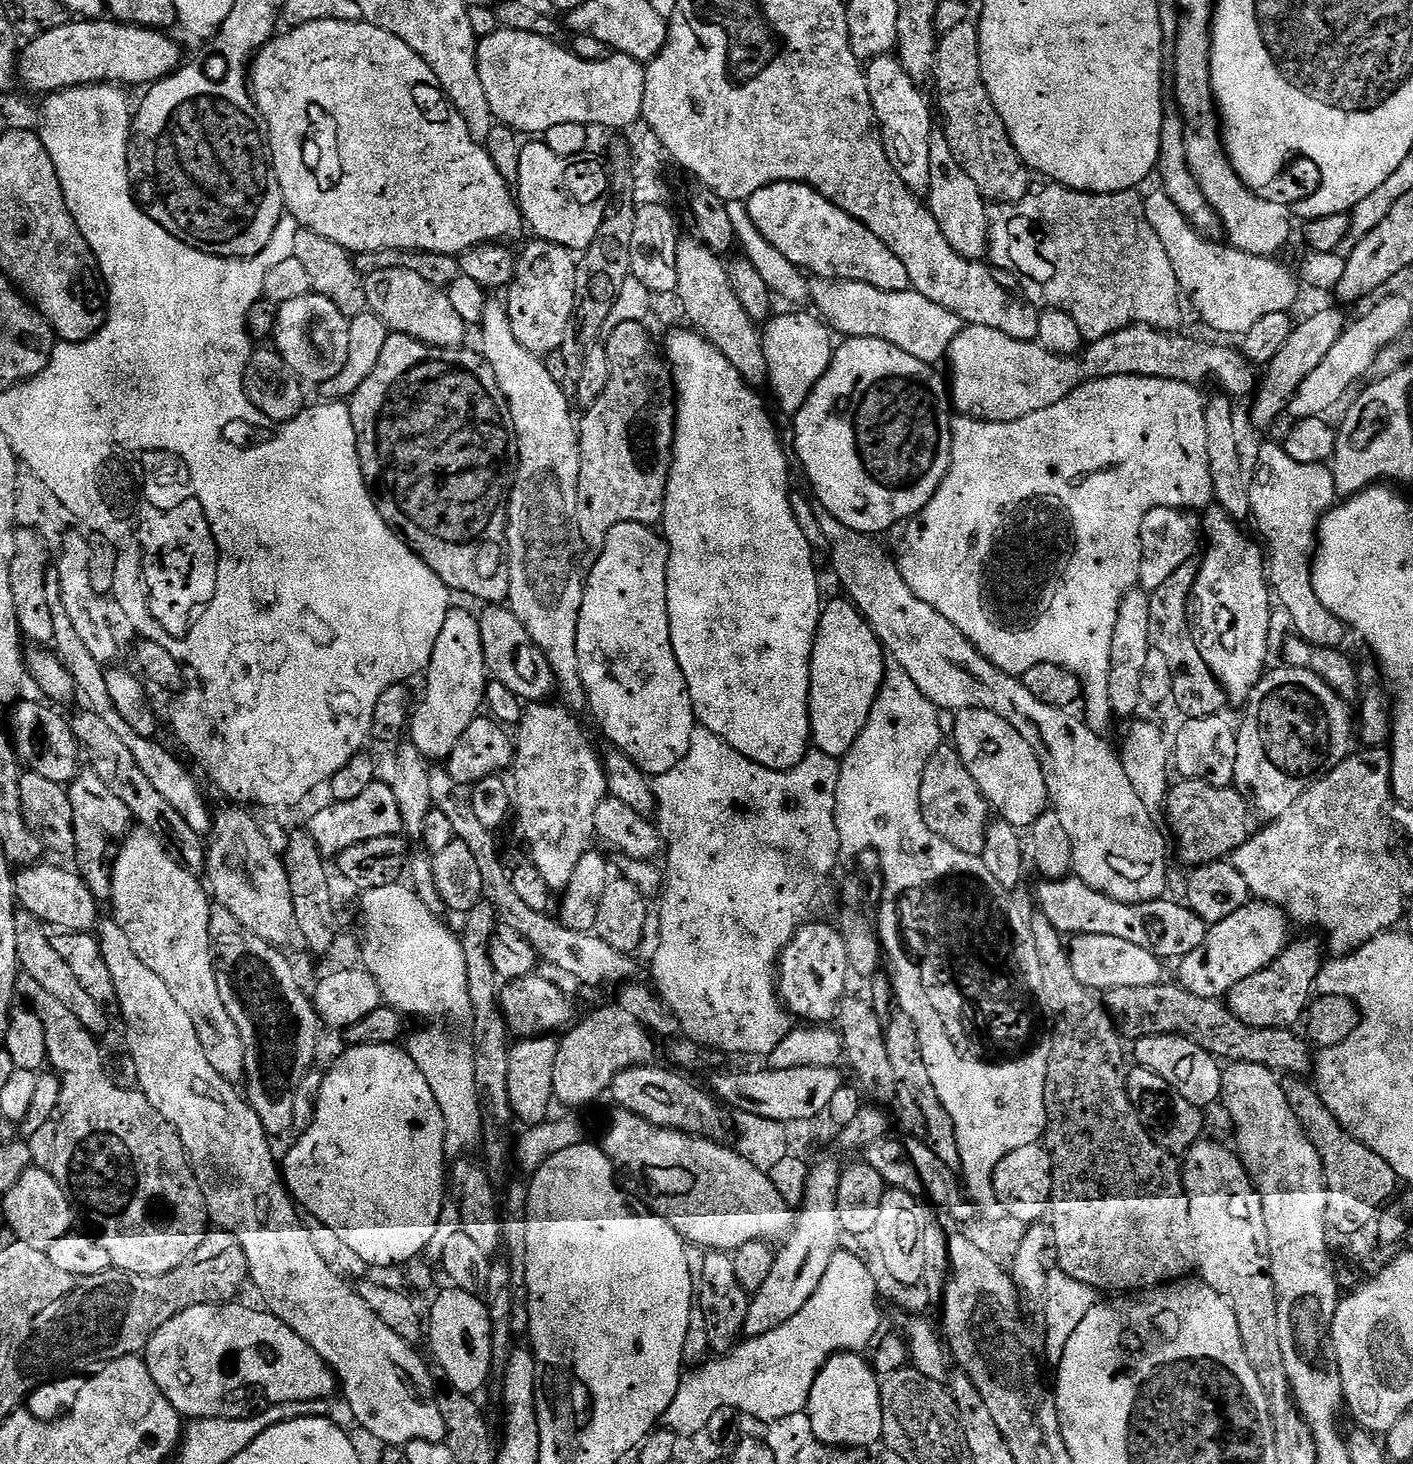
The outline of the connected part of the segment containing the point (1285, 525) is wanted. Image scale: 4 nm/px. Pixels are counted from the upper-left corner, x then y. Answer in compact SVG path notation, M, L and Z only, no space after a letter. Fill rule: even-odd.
M1279 443L1264 444L1256 456L1256 473L1251 473L1248 497L1252 507L1251 519L1256 520L1261 534L1264 535L1266 575L1279 607L1281 604L1288 611L1293 626L1300 631L1297 633L1303 639L1318 645L1319 648L1340 648L1346 635L1345 626L1341 620L1334 618L1334 614L1330 614L1330 610L1326 610L1326 606L1322 606L1322 602L1318 602L1318 594L1314 594L1312 585L1312 562L1318 543L1320 519L1334 507L1338 500L1331 467L1328 464L1294 462L1294 458L1290 458L1290 454L1286 454Z

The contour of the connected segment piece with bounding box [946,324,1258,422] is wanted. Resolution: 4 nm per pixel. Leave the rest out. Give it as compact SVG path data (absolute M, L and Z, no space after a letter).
M970 324L964 327L961 327L960 333L958 334L958 338L954 338L954 342L950 346L950 350L948 351L948 355L946 357L946 365L948 364L948 368L952 371L952 380L950 376L950 400L951 403L954 405L955 411L962 416L970 416L973 420L989 420L990 422L1014 422L1018 418L1026 418L1026 414L1034 414L1038 410L1046 410L1046 406L1054 406L1054 402L1062 402L1062 398L1066 398L1066 394L1070 394L1074 390L1078 390L1078 386L1082 386L1083 384L1087 384L1090 380L1101 380L1102 378L1110 378L1111 376L1149 376L1150 378L1162 378L1163 380L1177 380L1178 382L1182 382L1183 384L1191 384L1193 386L1200 386L1203 385L1203 380L1212 379L1214 383L1217 384L1219 391L1221 393L1227 394L1233 398L1239 398L1239 396L1248 396L1251 397L1253 393L1255 393L1258 387L1258 372L1257 369L1251 364L1250 361L1246 359L1243 354L1243 351L1237 350L1236 352L1232 348L1227 348L1224 344L1207 344L1204 340L1191 340L1188 336L1176 336L1180 334L1173 334L1172 332L1162 332L1159 328L1151 328L1150 326L1146 326L1145 324L1132 324L1128 328L1123 328L1122 330L1118 330L1114 334L1106 334L1106 338L1098 338L1097 340L1091 341L1083 349L1082 357L1084 356L1084 360L1080 360L1081 357L1079 355L1075 356L1059 356L1058 354L1054 354L1050 350L1046 350L1039 342L1033 342L1031 340L1019 340L1018 338L1010 338L1006 334L1002 334L1002 330L990 330L990 326L978 326L977 324Z

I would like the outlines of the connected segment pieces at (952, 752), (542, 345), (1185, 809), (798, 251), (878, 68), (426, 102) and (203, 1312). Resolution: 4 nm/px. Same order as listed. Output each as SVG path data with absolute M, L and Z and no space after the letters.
M955 747L936 748L930 762L926 762L920 787L920 809L926 826L930 826L930 830L934 830L938 838L950 842L950 846L971 856L984 855L986 830L990 823L990 805L978 782L974 782L970 770L966 770Z
M539 238L533 239L533 241L533 244L526 245L522 250L519 249L514 278L506 289L506 303L510 330L514 330L514 338L518 338L518 342L522 342L522 346L526 346L526 350L543 358L550 351L560 350L563 344L566 324L574 309L575 272L578 260L569 249L558 246L554 242Z
M1183 778L1177 779L1168 789L1168 803L1166 805L1166 813L1168 812L1168 828L1167 831L1170 833L1172 831L1172 836L1176 839L1176 848L1180 851L1180 860L1184 864L1192 864L1191 866L1199 866L1201 864L1214 864L1223 861L1225 858L1231 857L1232 852L1242 846L1248 839L1258 831L1258 821L1257 813L1253 812L1251 804L1248 803L1248 799L1244 797L1236 787L1230 788L1219 788L1218 786L1210 786L1206 782L1201 780L1186 780Z
M778 182L755 192L746 201L758 234L791 264L822 280L853 280L878 286L887 292L907 292L910 274L906 266L862 222L834 206L809 184Z
M892 54L867 61L866 75L870 102L876 111L878 131L890 158L890 166L894 166L898 178L906 182L911 192L927 193L930 186L930 138L934 125L928 100L920 93L921 85L906 74L902 62Z
M329 18L297 24L273 35L272 39L256 53L250 64L250 91L260 111L266 129L266 143L270 149L270 163L276 173L276 181L282 190L287 215L294 217L301 228L314 230L322 238L330 238L349 254L362 252L433 252L459 257L461 252L479 244L507 241L507 236L516 236L522 229L522 217L513 189L498 174L498 166L490 162L490 154L483 143L475 141L466 122L440 88L433 70L414 52L402 38L394 38L386 30L367 22Z
M231 1301L226 1304L196 1304L194 1307L184 1308L182 1314L176 1315L170 1322L160 1327L155 1334L148 1340L144 1351L144 1361L150 1376L155 1384L165 1394L167 1400L174 1406L177 1413L188 1420L243 1420L257 1415L269 1408L278 1405L297 1404L297 1403L319 1403L327 1401L333 1392L337 1391L338 1381L331 1368L325 1363L324 1359L317 1354L312 1346L302 1341L298 1334L294 1333L284 1322L278 1319L267 1310L258 1310L240 1304L239 1301Z

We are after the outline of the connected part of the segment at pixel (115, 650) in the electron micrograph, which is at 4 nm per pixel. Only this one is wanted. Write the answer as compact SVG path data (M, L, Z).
M68 532L61 538L60 557L57 560L55 557L54 571L58 574L62 590L62 606L66 606L66 614L70 614L70 622L74 622L78 638L82 638L86 650L94 654L100 665L108 666L115 661L112 659L119 654L120 648L116 645L116 632L104 613L105 601L96 594L94 586L90 586L90 546L88 536L80 532Z

